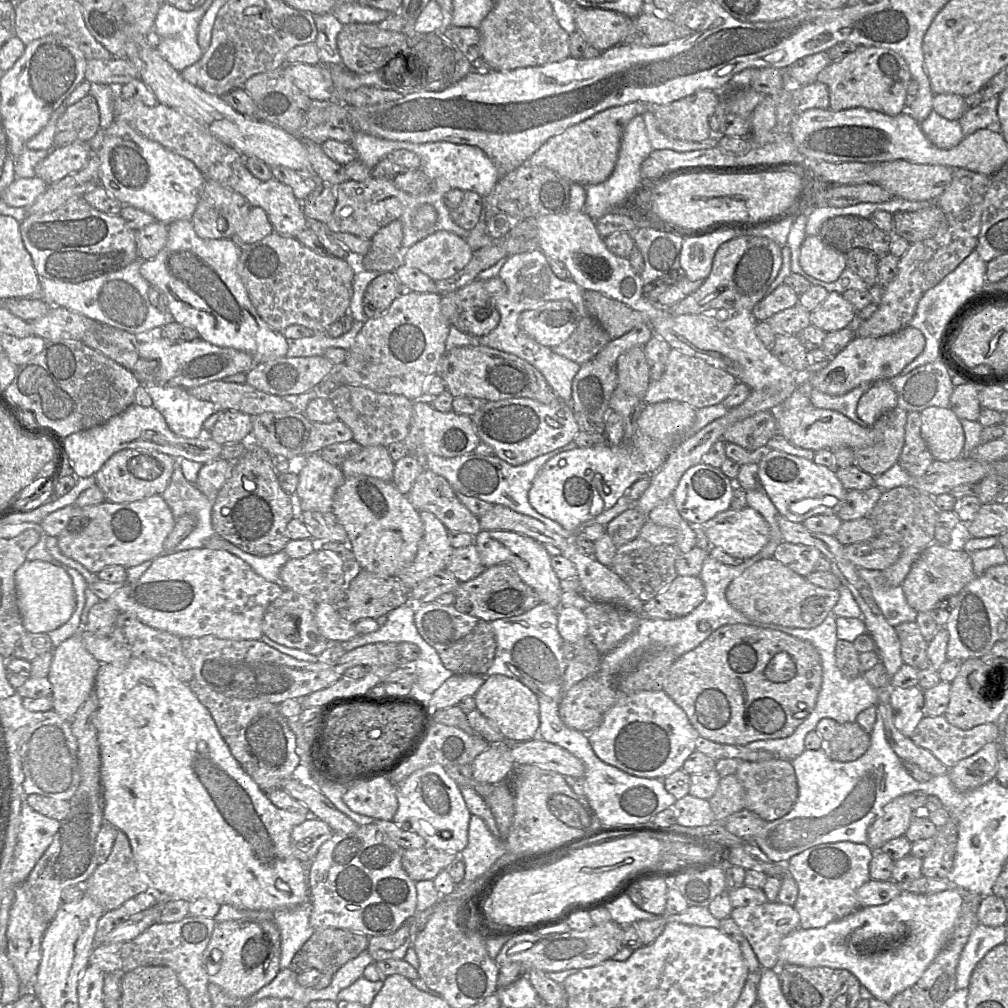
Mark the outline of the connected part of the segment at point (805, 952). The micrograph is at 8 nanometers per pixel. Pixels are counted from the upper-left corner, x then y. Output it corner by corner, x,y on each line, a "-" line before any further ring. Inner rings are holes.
955,890
932,894
901,892
886,904
860,907
844,918
821,928
797,928
785,936
778,952
778,969
787,964
845,969
855,975
871,995
888,1003
916,982
947,943
960,915
964,898

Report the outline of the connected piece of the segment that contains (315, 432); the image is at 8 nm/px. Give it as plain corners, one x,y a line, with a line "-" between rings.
339,419
331,423
312,423
303,455
319,453
323,448
335,443
344,443
353,439
350,428

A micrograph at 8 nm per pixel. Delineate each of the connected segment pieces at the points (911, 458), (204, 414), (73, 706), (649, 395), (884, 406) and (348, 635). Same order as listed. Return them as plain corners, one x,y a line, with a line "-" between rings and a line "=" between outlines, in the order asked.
908,412
899,465
912,477
920,477
934,460
921,435
920,412
=
144,385
152,406
165,418
176,435
197,438
205,434
203,424
219,411
212,402
197,399
188,389
179,386
=
75,634
53,649
48,679
52,686
53,710
64,720
72,722
79,707
93,693
99,663
85,648
80,634
=
671,349
662,376
658,380
650,381
642,401
645,405
678,401
701,409
722,403
737,384
738,380
732,374
708,364
701,358
=
877,381
860,398
857,405
857,415
872,427
885,412
894,409
897,404
897,393
889,381
=
330,602
316,605
315,621
320,633
330,642
345,642
358,635
355,624
344,620

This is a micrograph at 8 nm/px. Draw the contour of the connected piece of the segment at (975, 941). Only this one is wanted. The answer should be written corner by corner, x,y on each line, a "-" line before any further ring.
978,924
964,946
956,971
957,989
968,988
977,963
995,946
1005,942
1006,926
990,927

